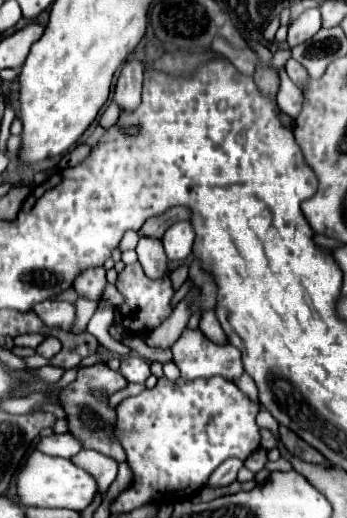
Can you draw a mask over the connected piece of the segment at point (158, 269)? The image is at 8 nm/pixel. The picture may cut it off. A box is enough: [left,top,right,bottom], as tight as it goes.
[136,237,168,279]

